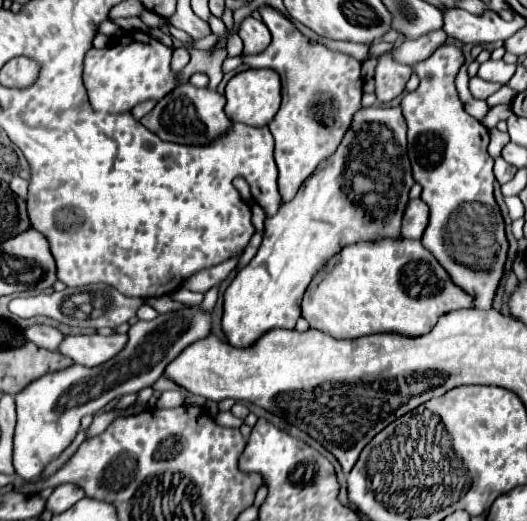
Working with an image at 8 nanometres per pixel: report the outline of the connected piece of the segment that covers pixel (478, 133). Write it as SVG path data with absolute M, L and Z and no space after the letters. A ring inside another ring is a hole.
M443 44L437 52L433 52L431 58L415 66L421 84L415 92L405 94L401 108L409 126L407 136L413 178L423 186L421 200L431 208L429 226L421 242L451 274L455 284L475 298L475 306L487 310L491 308L503 272L507 240L503 238L503 220L493 200L495 176L493 158L487 154L489 130L465 112L455 88L455 76L463 64L465 58L461 50L453 44ZM443 234L451 252L443 240ZM473 252L475 256L469 256ZM451 254L455 254L461 262L457 262Z

